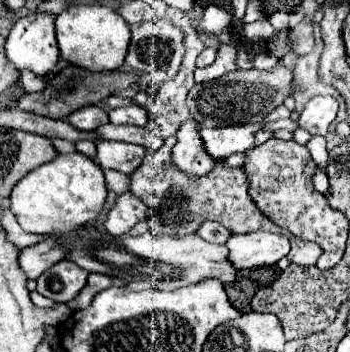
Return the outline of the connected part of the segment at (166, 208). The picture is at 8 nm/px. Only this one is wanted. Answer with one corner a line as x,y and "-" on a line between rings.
167,137
163,147
151,153
151,163
153,163
153,175
151,179
141,179
139,171
133,175
131,191
143,199
149,207
149,217
151,233
163,233
163,235
173,235
173,237
183,237
189,233
195,233
197,227
211,219
227,227
231,233
253,233
253,231
271,231
271,233
281,233
287,235
285,229
277,227
273,221
269,221
255,203
251,201
247,187
249,181
245,179
245,173
241,167
227,169
227,167
213,167
213,171
207,173
207,179
191,179
171,165
171,149
175,145
177,137

